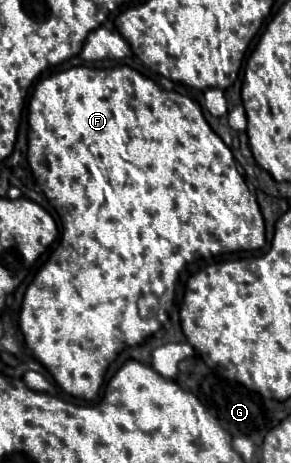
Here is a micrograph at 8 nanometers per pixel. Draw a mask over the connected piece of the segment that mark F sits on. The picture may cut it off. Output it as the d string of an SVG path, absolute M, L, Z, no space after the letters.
M75 66L69 70L53 72L45 78L41 78L35 84L35 90L29 100L29 166L33 176L37 178L43 194L59 212L61 218L61 240L55 248L55 252L49 254L47 262L41 266L33 282L27 286L21 314L19 314L19 326L25 336L27 348L33 352L33 356L51 372L55 382L71 396L93 400L99 394L99 388L103 384L103 376L107 366L115 360L115 356L127 348L141 344L147 336L151 336L161 324L157 318L143 320L139 316L137 300L141 294L155 294L159 298L161 306L173 306L173 294L175 284L179 280L179 274L183 268L199 258L211 260L223 252L237 252L237 250L259 250L265 246L265 224L259 210L259 204L255 196L249 192L243 176L237 172L237 162L231 154L231 150L225 146L225 142L211 130L207 120L203 118L201 106L193 102L191 98L177 94L173 90L163 90L159 84L155 84L151 78L145 78L137 70L129 66L115 66L107 70L99 68L87 68L87 66Z

